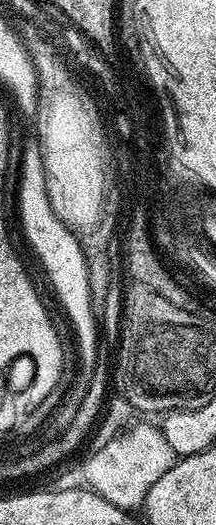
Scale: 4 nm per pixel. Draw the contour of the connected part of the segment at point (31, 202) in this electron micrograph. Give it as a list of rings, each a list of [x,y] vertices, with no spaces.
[[[31,141],[23,147],[23,160],[19,163],[19,223],[23,226],[23,235],[27,238],[27,243],[31,246],[33,254],[39,258],[42,274],[51,271],[83,271],[86,259],[82,253],[82,247],[75,239],[73,233],[53,213],[53,205],[49,201],[46,189],[46,175],[43,172],[43,158],[38,142]]]

